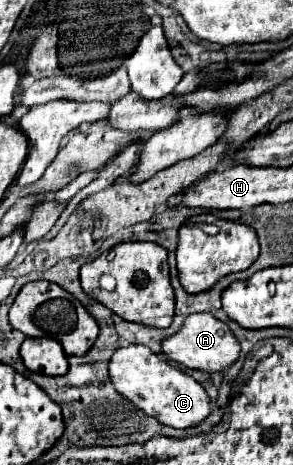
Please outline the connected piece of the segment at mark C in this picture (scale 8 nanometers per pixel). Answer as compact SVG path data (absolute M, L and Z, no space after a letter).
M144 345L118 347L108 363L108 373L114 389L120 395L164 425L184 429L200 423L210 413L210 399L204 387L184 371L168 365L160 355L152 353Z

